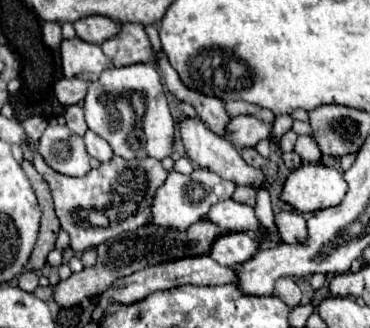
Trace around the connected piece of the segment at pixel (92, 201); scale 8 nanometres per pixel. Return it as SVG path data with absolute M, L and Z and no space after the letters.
M34 152L32 164L42 174L42 178L52 188L56 216L64 232L70 234L70 248L74 252L84 252L88 248L96 248L104 240L118 236L124 230L136 230L150 220L150 206L156 188L166 180L168 172L164 172L162 164L154 158L142 160L124 160L120 156L112 156L110 162L92 168L82 178L64 176L52 170L38 152Z

